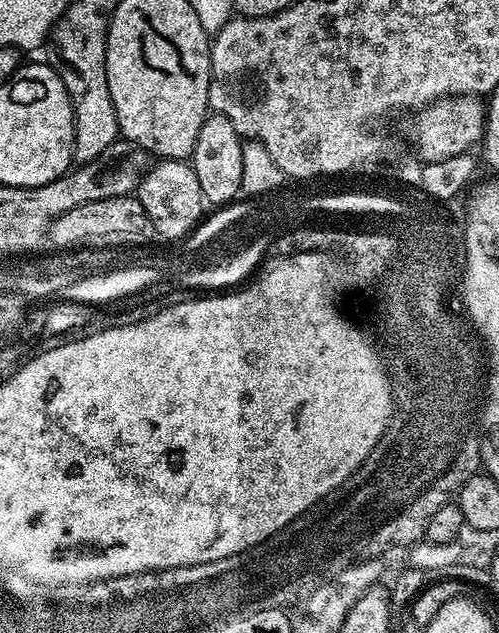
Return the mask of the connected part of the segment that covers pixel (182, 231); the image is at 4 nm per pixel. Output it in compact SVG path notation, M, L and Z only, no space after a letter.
M158 160L141 178L135 196L143 203L151 223L157 229L157 237L166 237L169 241L181 241L189 237L202 220L201 212L207 209L205 196L199 187L199 179L195 179L192 164L185 161Z

